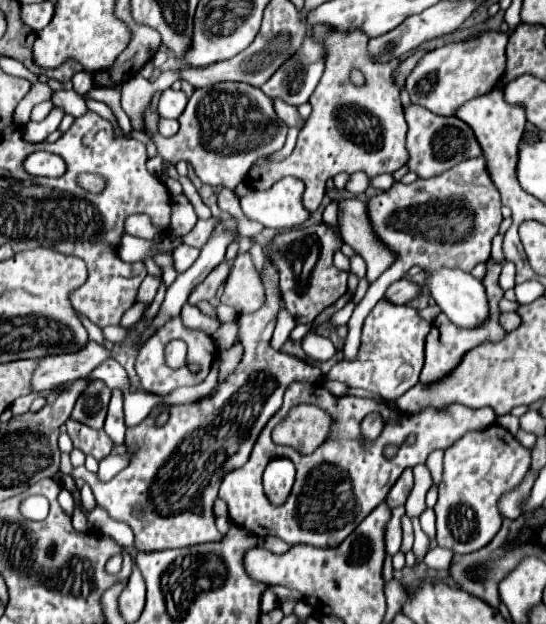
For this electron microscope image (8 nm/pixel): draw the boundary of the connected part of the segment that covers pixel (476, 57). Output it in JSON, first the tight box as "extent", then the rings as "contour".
{"extent":[407,32,507,116],"contour":[[[487,32],[479,38],[449,44],[443,48],[437,48],[433,52],[427,52],[413,72],[407,76],[407,92],[411,96],[411,102],[425,106],[427,110],[439,114],[439,116],[453,116],[455,108],[459,104],[465,104],[473,100],[475,96],[483,96],[491,92],[495,82],[505,72],[505,44],[507,36],[499,32]]]}

